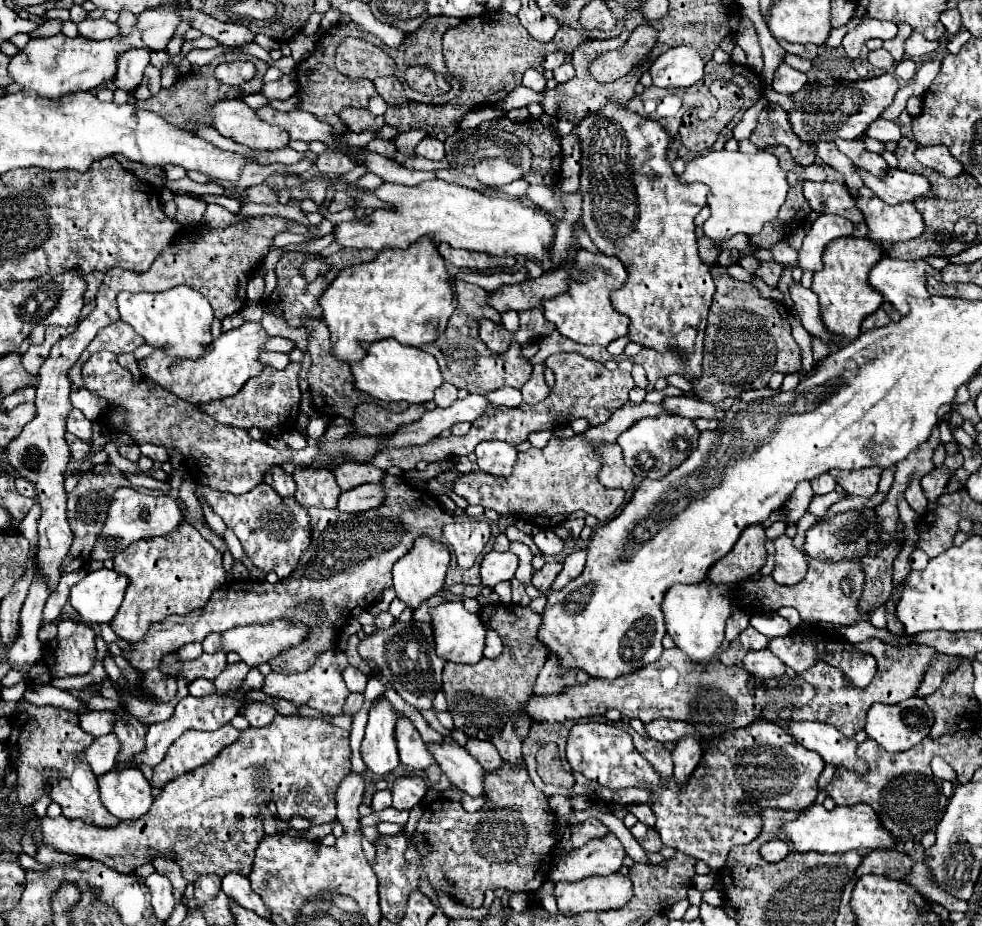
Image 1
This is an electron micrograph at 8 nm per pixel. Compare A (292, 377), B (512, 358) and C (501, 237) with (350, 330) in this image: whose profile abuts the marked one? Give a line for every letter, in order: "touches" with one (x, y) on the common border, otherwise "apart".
A: apart
B: touches (448, 319)
C: touches (411, 244)

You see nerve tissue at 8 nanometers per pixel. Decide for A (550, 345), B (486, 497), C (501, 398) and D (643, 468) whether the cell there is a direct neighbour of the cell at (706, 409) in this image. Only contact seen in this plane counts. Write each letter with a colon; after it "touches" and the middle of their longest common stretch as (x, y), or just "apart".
A: touches (707, 400)
B: touches (665, 408)
C: apart
D: touches (681, 416)

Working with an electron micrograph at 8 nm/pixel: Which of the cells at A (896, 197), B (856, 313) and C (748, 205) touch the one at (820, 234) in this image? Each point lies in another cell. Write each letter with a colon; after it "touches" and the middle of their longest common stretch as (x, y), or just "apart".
A: apart
B: touches (824, 250)
C: apart

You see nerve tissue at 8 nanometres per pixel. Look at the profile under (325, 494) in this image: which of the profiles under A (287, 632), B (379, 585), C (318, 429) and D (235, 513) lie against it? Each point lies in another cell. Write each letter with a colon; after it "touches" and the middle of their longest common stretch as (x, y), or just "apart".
A: apart
B: touches (321, 507)
C: apart
D: touches (300, 503)

